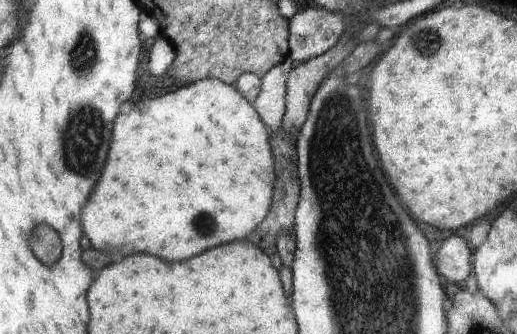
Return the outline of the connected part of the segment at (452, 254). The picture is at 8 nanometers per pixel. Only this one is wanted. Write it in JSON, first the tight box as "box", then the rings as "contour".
{"box":[435,234,472,283],"contour":[[[451,234],[439,245],[439,253],[435,259],[439,275],[443,275],[451,283],[461,283],[472,270],[469,260],[471,252],[472,248],[467,241]]]}

